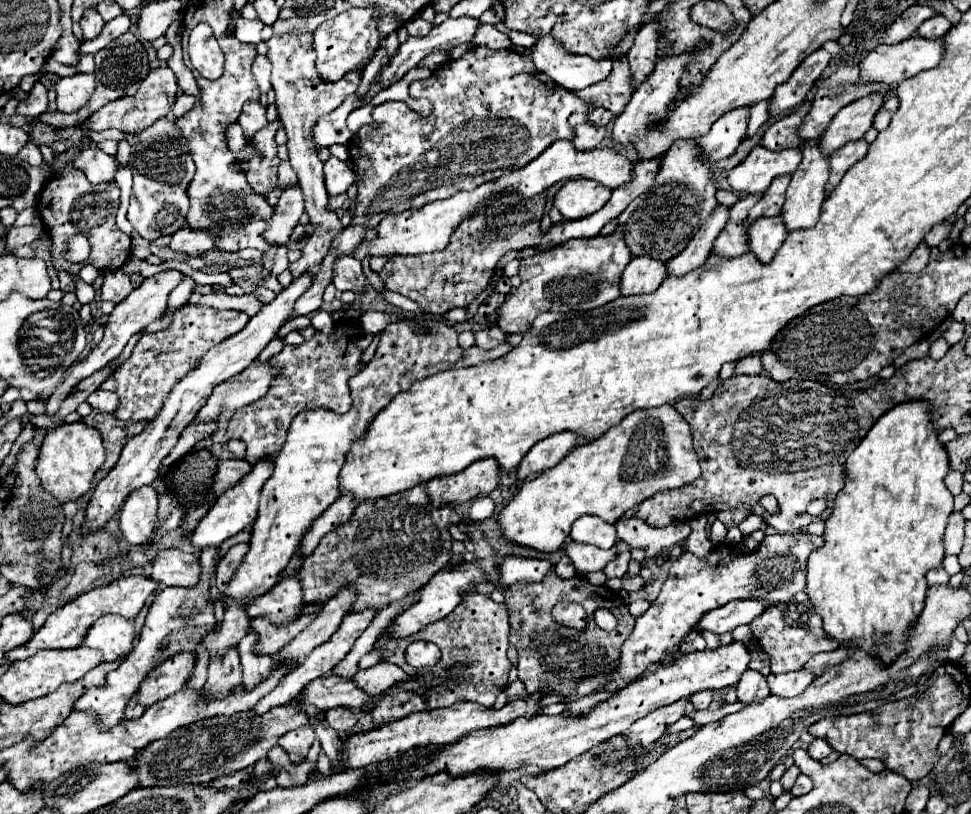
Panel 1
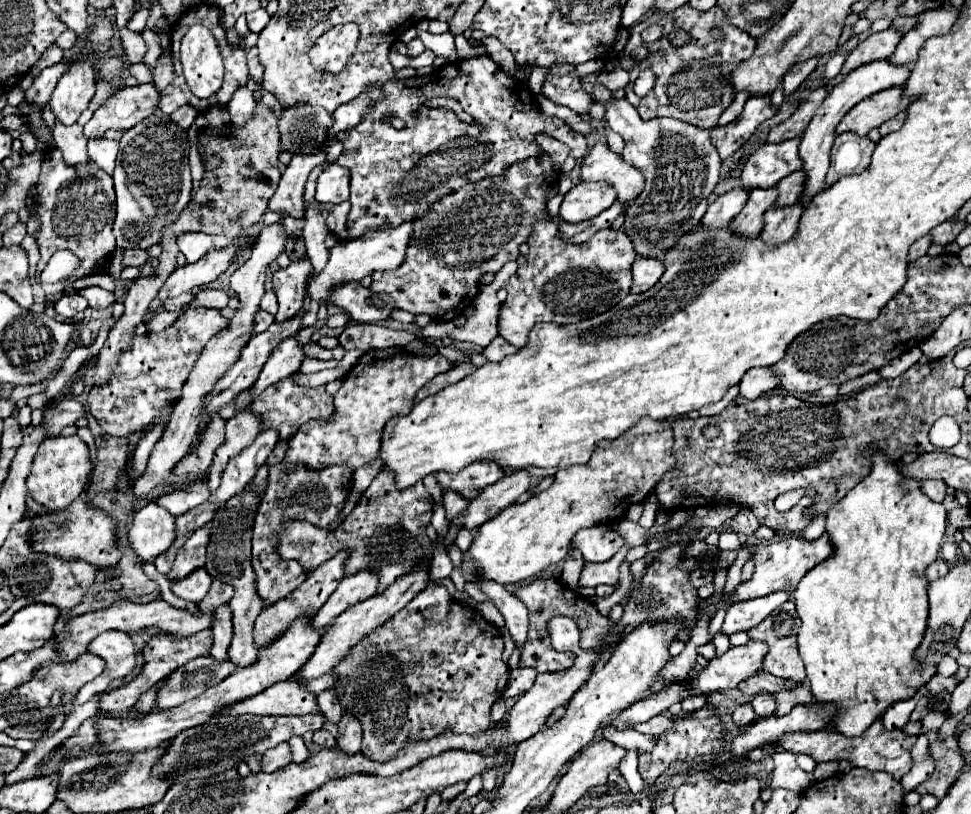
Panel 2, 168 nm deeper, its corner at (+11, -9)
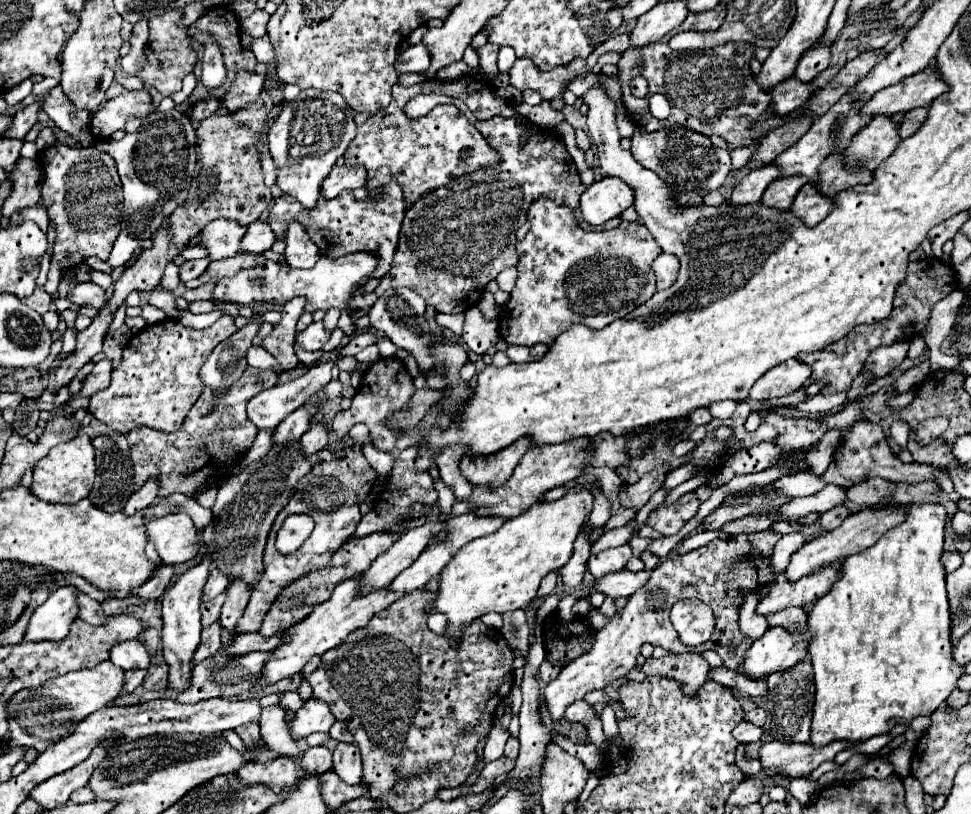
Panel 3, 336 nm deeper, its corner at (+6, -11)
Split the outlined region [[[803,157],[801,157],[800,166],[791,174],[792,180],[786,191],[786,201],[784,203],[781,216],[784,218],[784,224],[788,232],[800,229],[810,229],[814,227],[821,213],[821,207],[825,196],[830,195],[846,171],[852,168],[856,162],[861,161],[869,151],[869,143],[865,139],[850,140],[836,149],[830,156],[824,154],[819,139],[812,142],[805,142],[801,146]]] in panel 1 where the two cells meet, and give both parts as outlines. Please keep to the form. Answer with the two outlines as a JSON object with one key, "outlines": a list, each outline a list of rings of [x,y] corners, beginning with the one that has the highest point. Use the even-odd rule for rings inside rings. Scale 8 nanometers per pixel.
{"outlines":[[[[865,139],[850,140],[841,145],[829,156],[829,178],[825,185],[825,196],[830,195],[846,171],[856,162],[861,161],[869,151],[869,143]]],[[[819,139],[805,142],[801,149],[803,157],[801,157],[800,166],[794,170],[794,174],[791,174],[792,180],[789,181],[786,201],[781,212],[788,232],[810,229],[816,225],[825,201],[825,185],[829,178],[829,155],[822,151]]]]}

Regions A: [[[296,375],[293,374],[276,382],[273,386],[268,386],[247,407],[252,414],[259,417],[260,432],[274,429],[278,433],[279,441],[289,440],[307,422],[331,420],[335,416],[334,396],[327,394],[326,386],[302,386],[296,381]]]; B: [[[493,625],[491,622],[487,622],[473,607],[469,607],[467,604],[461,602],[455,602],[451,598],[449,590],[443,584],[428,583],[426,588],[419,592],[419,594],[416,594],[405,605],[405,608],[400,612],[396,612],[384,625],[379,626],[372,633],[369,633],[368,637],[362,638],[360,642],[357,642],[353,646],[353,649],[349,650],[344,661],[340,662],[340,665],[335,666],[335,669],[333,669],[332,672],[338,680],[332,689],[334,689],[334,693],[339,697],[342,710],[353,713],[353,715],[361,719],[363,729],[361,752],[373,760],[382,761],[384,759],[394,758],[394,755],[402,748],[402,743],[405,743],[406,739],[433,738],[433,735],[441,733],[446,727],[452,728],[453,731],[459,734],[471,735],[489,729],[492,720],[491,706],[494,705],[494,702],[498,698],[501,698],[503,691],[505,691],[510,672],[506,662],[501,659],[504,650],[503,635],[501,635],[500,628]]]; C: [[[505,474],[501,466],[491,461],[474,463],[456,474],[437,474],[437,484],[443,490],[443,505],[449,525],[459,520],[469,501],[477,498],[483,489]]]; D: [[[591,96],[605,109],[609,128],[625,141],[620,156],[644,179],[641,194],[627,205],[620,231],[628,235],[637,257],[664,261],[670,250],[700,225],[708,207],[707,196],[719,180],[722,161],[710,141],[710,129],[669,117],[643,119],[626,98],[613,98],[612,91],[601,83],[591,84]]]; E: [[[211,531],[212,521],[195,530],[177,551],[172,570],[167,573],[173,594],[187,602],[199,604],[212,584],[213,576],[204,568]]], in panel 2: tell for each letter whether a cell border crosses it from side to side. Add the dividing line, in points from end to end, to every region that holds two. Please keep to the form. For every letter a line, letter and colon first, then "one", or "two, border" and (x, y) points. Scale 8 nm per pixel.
A: one
B: one
C: two, border (443, 492), (455, 492), (468, 501)
D: one
E: two, border (203, 567), (193, 569), (171, 583)

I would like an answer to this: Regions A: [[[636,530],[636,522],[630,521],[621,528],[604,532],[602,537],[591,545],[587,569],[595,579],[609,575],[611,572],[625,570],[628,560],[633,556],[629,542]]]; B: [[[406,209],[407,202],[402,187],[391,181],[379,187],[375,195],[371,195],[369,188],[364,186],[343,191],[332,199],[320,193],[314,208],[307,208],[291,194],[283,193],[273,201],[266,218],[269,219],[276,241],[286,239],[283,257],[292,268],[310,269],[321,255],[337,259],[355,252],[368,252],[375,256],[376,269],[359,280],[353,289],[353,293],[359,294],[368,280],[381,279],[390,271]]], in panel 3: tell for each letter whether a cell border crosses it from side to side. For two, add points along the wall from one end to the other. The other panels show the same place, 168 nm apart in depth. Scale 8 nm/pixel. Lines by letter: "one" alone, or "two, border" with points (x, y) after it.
A: two, border (628, 544), (624, 543), (620, 546), (607, 547), (601, 551), (591, 553)
B: two, border (286, 238), (288, 226), (294, 220), (297, 221), (320, 255)

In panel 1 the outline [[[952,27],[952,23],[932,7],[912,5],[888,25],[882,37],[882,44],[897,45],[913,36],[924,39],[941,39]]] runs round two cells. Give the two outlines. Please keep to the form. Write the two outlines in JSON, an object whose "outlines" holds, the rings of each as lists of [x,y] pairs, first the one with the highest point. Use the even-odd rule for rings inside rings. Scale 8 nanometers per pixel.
{"outlines":[[[[919,4],[908,7],[904,13],[901,13],[900,17],[885,29],[882,44],[897,45],[897,43],[915,36],[918,26],[935,15],[939,15],[939,13],[932,7]]],[[[939,14],[927,21],[923,21],[918,26],[915,36],[924,39],[941,39],[944,38],[944,34],[952,27],[952,23],[946,17]]]]}

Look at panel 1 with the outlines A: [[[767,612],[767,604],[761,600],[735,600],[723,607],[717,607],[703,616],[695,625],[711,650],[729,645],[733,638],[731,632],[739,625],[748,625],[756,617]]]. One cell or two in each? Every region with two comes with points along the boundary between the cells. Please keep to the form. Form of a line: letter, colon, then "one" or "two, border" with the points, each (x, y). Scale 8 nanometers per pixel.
A: two, border (702, 632), (716, 632), (730, 632)

